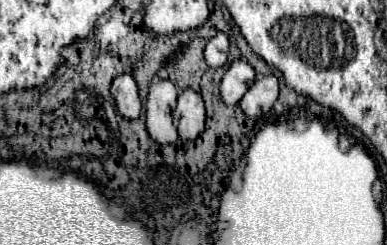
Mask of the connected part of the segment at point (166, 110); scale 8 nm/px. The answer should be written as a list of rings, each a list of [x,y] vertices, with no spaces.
[[[169,80],[153,82],[147,94],[147,132],[159,144],[173,144],[179,134],[173,126],[177,90]]]

